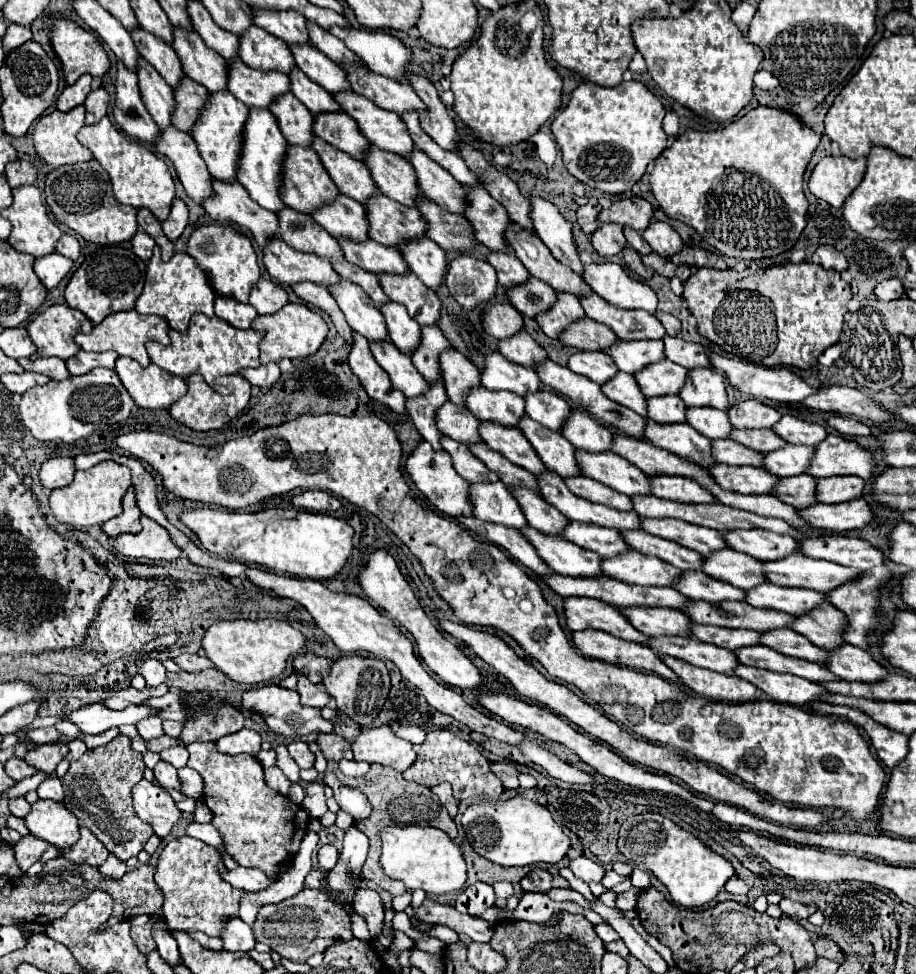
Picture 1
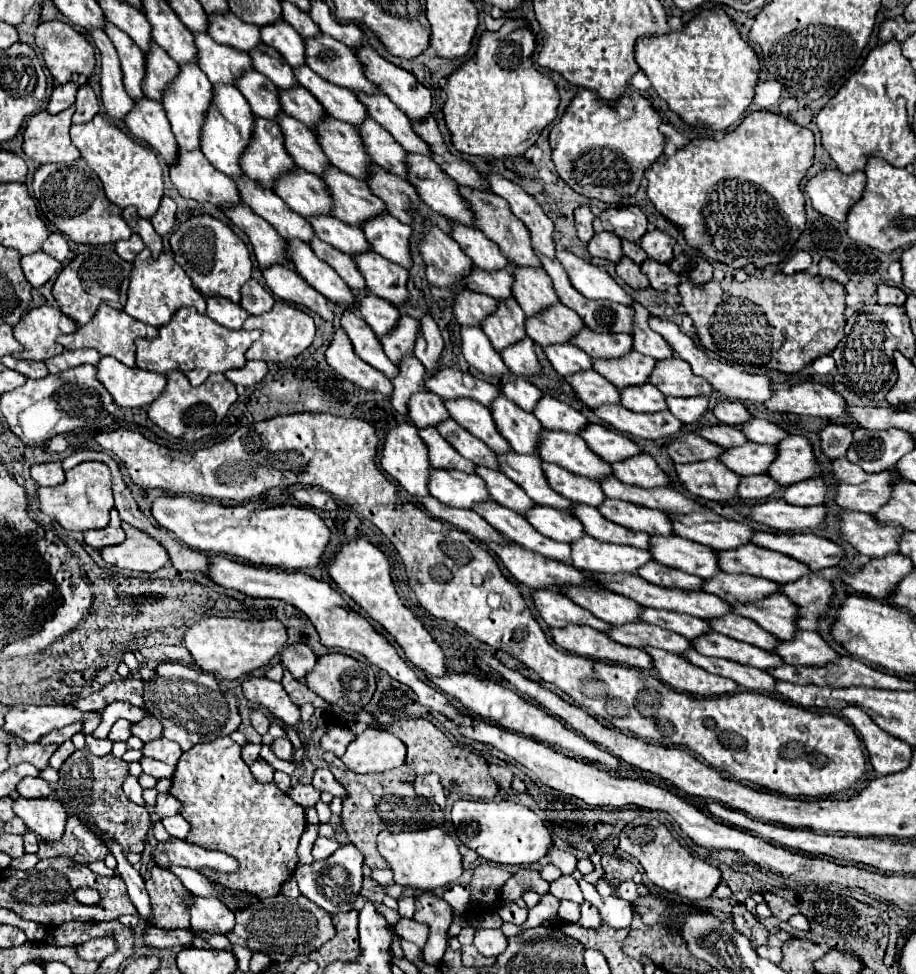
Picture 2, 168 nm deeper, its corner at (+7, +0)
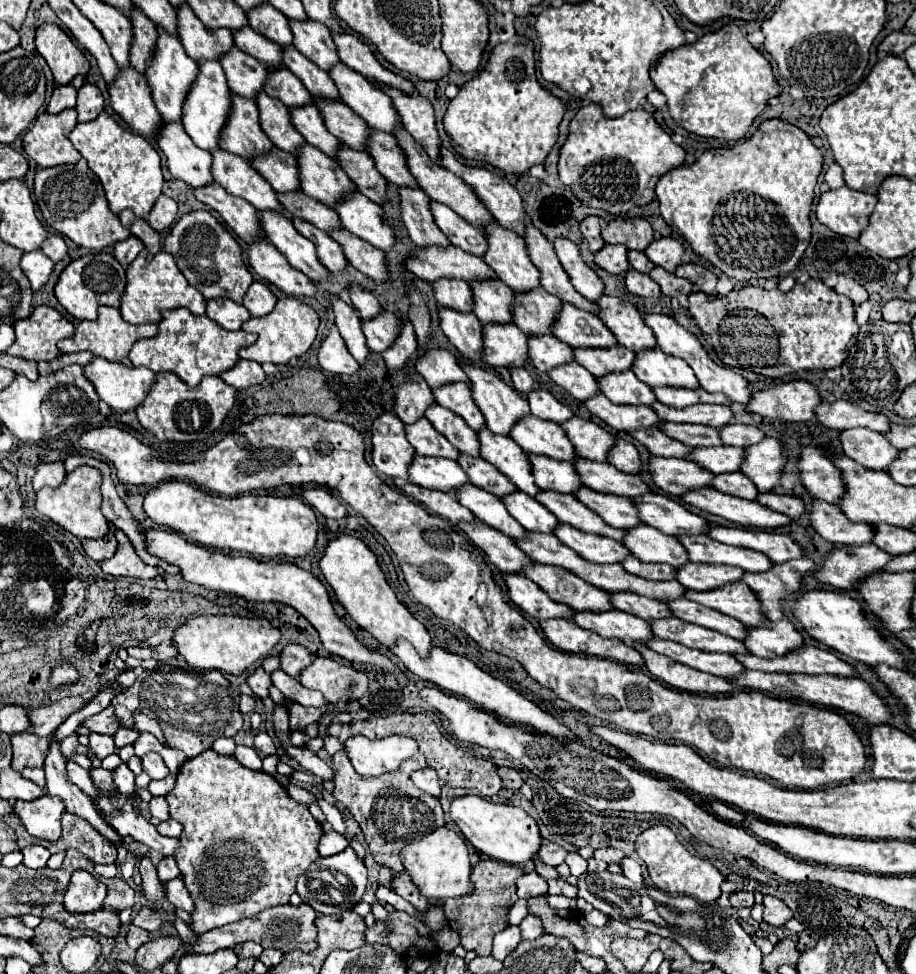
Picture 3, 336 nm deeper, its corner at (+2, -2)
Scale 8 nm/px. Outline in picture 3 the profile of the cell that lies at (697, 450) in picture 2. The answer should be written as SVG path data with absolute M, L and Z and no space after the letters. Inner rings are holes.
M639 429L639 431L631 431L631 435L639 443L643 443L655 457L679 457L681 459L689 455L689 451L693 451L689 445L683 445L677 439L669 439L661 429Z

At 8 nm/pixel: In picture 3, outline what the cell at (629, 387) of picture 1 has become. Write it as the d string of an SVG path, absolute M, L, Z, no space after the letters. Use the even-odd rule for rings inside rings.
M579 363L559 365L549 371L549 377L579 401L587 401L593 395L601 393L601 389L597 387L597 379Z

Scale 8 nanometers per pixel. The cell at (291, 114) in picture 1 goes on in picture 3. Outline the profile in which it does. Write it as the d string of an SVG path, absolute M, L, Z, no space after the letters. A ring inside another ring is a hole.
M239 49L229 51L219 63L227 75L231 91L255 101L269 77L267 67Z

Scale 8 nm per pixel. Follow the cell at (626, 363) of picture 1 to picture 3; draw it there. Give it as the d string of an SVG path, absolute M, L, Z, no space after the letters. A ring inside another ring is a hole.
M563 303L563 311L555 321L553 335L575 349L609 349L619 345L597 315L581 311L571 303Z

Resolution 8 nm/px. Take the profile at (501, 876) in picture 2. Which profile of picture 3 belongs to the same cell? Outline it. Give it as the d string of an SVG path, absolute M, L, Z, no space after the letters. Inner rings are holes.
M483 859L473 867L471 873L471 883L473 891L465 897L459 897L459 935L461 935L461 945L469 951L475 949L479 957L485 957L491 953L491 941L495 933L503 931L509 921L507 913L509 907L517 901L517 891L515 891L515 881L523 875L523 871L517 865L493 861L493 859Z

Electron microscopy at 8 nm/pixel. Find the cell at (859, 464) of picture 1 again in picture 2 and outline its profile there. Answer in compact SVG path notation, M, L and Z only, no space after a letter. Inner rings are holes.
M790 435L776 445L776 459L766 475L778 485L792 485L808 477L818 477L818 465L810 449L810 441L800 435Z

